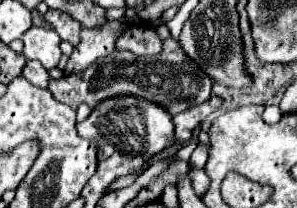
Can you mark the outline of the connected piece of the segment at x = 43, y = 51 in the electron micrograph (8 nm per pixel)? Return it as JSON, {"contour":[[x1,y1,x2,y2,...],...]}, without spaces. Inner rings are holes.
{"contour":[[44,26,44,28,30,28,28,32,24,32,22,36,22,42,24,42,24,50,22,54,28,58,28,60,38,60,46,70,58,66,60,62,60,36]]}

